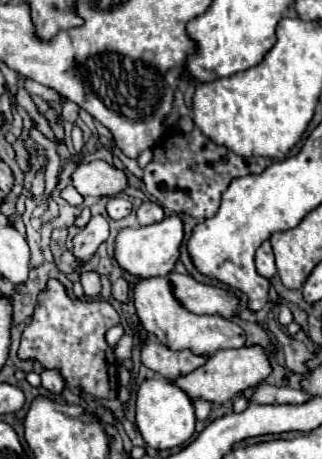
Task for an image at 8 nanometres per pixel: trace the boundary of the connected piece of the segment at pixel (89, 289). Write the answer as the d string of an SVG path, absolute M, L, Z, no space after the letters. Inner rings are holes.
M80 271L80 283L88 297L96 297L100 293L100 277L96 271Z

